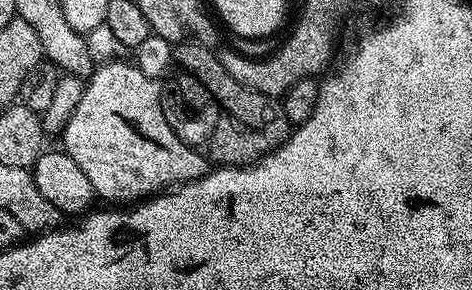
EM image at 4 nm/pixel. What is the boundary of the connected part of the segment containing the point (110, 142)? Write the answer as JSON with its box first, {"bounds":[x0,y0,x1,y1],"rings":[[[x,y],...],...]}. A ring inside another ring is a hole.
{"bounds":[62,61,210,205],"rings":[[[132,61],[101,63],[87,76],[82,101],[70,121],[66,121],[62,132],[62,149],[82,168],[82,173],[90,180],[97,196],[109,199],[112,205],[128,205],[133,201],[143,201],[173,185],[192,183],[208,174],[210,164],[202,153],[186,145],[170,129],[160,104],[161,84],[155,78],[142,73],[142,69]]]}

